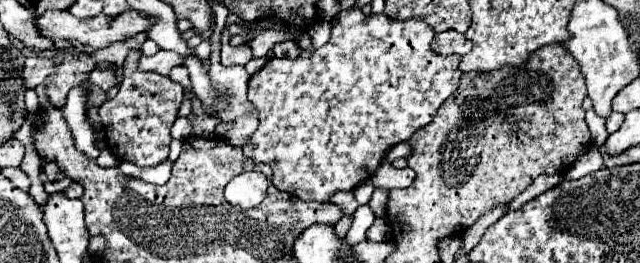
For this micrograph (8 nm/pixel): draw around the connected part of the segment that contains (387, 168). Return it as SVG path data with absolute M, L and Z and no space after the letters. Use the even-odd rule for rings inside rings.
M382 162L378 172L372 174L372 184L376 188L382 190L392 190L392 188L408 188L414 182L414 170L412 168L404 168L404 170L396 170L392 164Z

